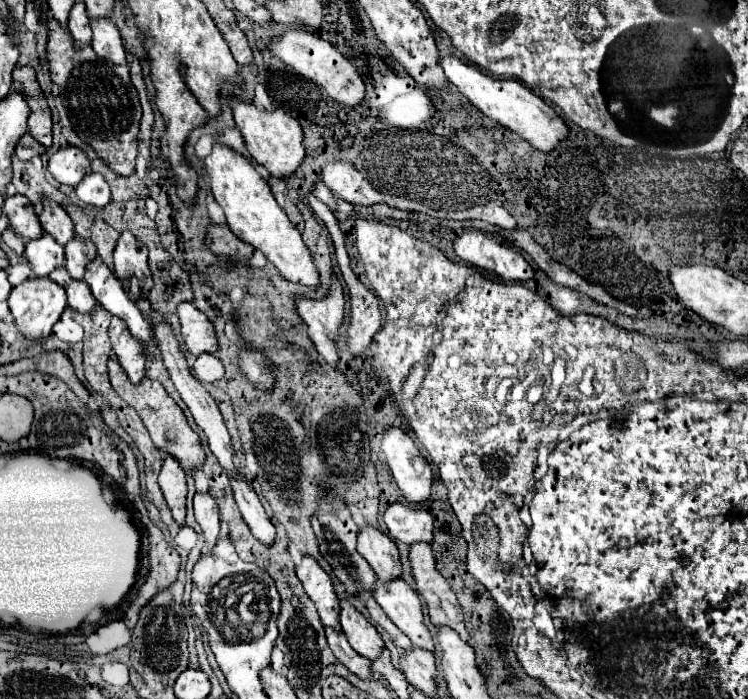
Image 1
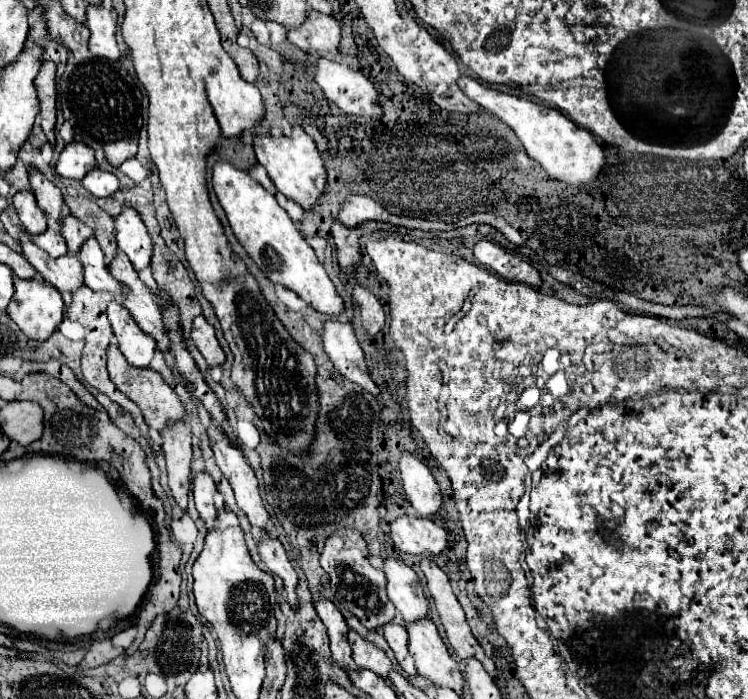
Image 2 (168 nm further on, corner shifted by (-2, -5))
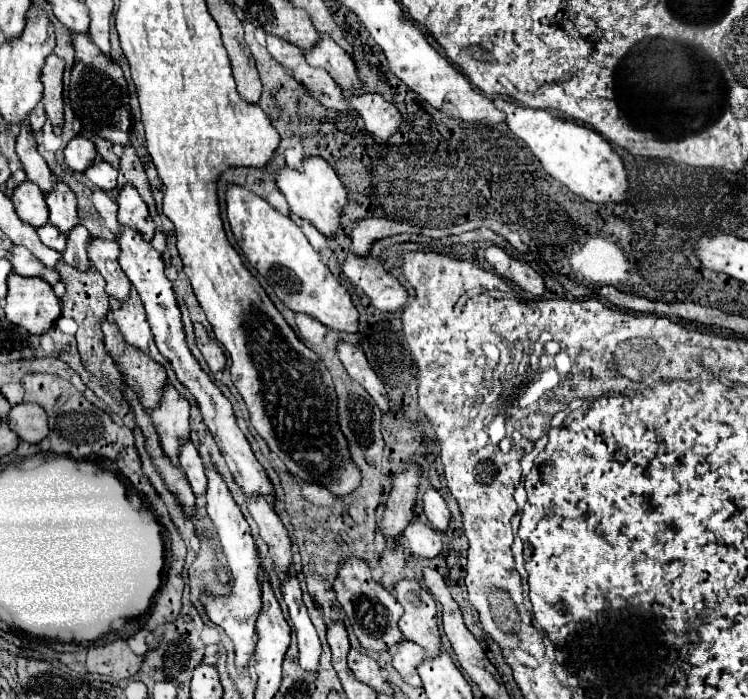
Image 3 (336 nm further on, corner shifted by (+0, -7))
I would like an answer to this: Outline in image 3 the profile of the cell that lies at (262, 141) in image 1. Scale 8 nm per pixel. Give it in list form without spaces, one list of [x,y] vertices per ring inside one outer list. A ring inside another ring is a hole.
[[[317,156],[305,158],[303,172],[293,170],[289,166],[281,168],[277,174],[277,188],[285,194],[293,214],[311,222],[327,238],[335,236],[335,232],[341,226],[341,212],[347,206],[347,190],[337,178],[335,170],[323,158],[317,158]]]

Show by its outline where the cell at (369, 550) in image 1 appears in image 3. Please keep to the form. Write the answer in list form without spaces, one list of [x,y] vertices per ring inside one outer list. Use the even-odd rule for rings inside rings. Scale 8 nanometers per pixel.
[[[401,580],[393,596],[405,608],[399,628],[405,640],[419,644],[427,658],[437,658],[441,654],[441,634],[437,626],[437,606],[433,596],[419,586],[415,580]]]

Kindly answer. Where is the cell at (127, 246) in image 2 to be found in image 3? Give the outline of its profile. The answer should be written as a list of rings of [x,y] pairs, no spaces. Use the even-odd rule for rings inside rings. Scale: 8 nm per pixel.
[[[125,184],[117,196],[117,204],[119,204],[119,214],[117,220],[119,224],[125,224],[137,232],[141,232],[141,236],[145,236],[145,240],[151,240],[155,234],[155,222],[149,216],[147,204],[143,202],[143,198],[139,196],[137,188],[133,184]]]

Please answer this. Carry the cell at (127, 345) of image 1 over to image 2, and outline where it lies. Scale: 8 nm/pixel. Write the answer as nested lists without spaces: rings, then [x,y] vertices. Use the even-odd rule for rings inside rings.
[[[115,300],[109,302],[107,314],[109,314],[109,322],[113,326],[119,350],[123,352],[127,362],[135,368],[147,368],[153,358],[153,352],[155,352],[155,340],[147,338],[147,334],[143,334],[143,330],[139,330],[139,326],[131,318],[131,314],[123,306],[119,306]]]

